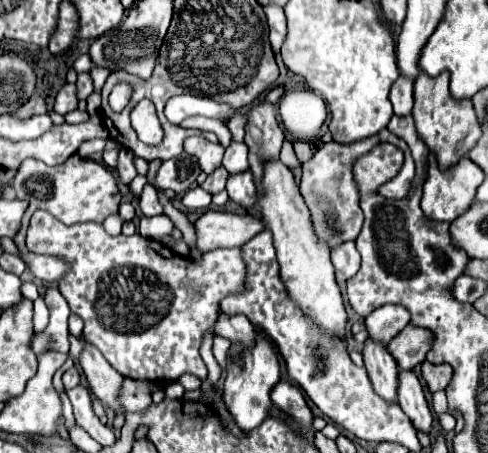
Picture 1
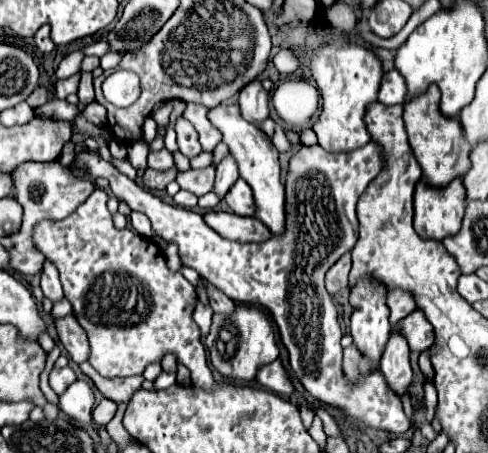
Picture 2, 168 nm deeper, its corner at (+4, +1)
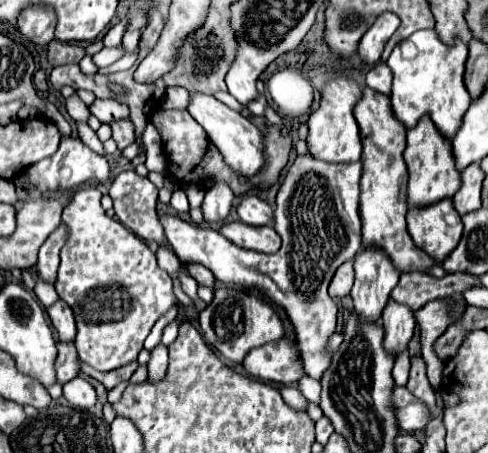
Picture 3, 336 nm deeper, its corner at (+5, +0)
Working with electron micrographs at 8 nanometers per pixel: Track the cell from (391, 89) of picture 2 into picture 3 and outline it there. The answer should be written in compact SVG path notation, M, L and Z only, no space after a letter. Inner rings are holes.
M379 62L367 74L367 86L381 92L381 94L387 94L387 96L391 94L391 80L393 80L393 76L391 76L391 70L389 70L389 66L385 62Z

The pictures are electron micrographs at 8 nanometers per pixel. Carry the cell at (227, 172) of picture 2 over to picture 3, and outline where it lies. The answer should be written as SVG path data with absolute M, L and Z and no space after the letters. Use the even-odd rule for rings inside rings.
M217 182L213 184L203 200L203 216L207 222L219 222L223 220L233 204L235 194L229 190L227 182Z

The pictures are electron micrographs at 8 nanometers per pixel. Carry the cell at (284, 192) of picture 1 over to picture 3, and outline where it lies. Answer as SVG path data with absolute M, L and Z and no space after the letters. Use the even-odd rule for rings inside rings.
M205 94L191 96L191 104L189 104L187 110L203 126L203 130L209 136L209 140L221 152L225 164L229 164L235 174L245 176L249 180L249 178L257 176L263 170L263 166L265 166L265 142L263 142L263 134L261 134L261 130L249 118L245 118L239 112L227 108L217 98L205 96Z

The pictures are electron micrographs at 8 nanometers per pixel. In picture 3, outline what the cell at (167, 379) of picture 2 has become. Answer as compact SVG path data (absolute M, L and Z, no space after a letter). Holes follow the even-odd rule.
M159 344L157 348L151 350L151 362L149 362L149 380L151 382L161 382L165 378L165 372L167 372L167 366L169 366L169 352L167 352L167 346Z

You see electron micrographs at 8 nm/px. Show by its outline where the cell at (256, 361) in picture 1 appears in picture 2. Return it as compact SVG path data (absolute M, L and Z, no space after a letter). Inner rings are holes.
M236 305L232 315L216 313L204 343L210 351L212 365L222 373L222 377L230 381L252 381L256 371L268 361L274 361L280 353L270 317L262 309L250 305Z

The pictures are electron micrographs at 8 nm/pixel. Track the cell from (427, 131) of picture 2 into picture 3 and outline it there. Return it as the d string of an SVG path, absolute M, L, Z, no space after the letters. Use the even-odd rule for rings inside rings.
M423 116L413 128L407 130L407 148L405 162L409 168L409 186L407 186L407 202L409 206L429 206L443 198L451 198L461 186L461 172L455 166L451 140L441 136L437 126L429 116Z

